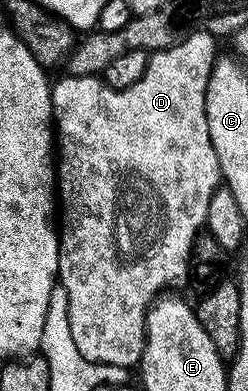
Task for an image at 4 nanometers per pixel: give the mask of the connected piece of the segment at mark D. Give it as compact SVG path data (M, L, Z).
M211 31L188 32L186 36L176 41L174 45L171 45L167 49L159 49L156 53L150 54L147 58L145 75L141 75L141 79L137 79L137 83L133 83L133 87L129 87L128 89L110 89L98 76L72 77L70 75L63 75L63 78L61 78L59 82L56 80L51 86L53 133L57 138L57 228L59 231L59 276L57 281L58 284L63 285L65 291L68 292L69 328L73 335L73 342L77 343L77 348L81 351L85 359L89 359L93 363L113 364L116 367L123 367L128 370L138 366L139 360L143 357L143 348L147 342L147 312L151 310L151 306L155 304L160 295L166 294L168 291L178 290L175 288L177 288L179 284L184 284L184 282L187 281L187 267L191 264L191 248L193 247L195 238L199 236L201 230L207 224L205 214L209 212L209 199L213 199L213 191L220 188L221 185L217 151L213 151L213 143L209 139L209 123L205 119L205 91L209 87L209 75L213 71L217 56L215 40L217 40L216 34Z

